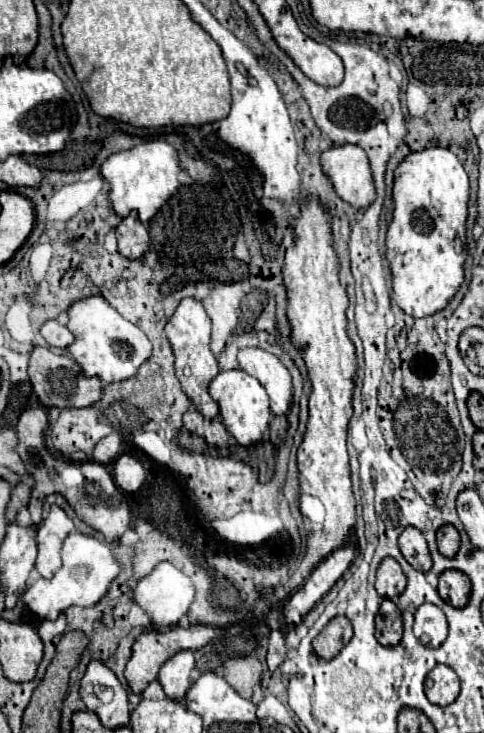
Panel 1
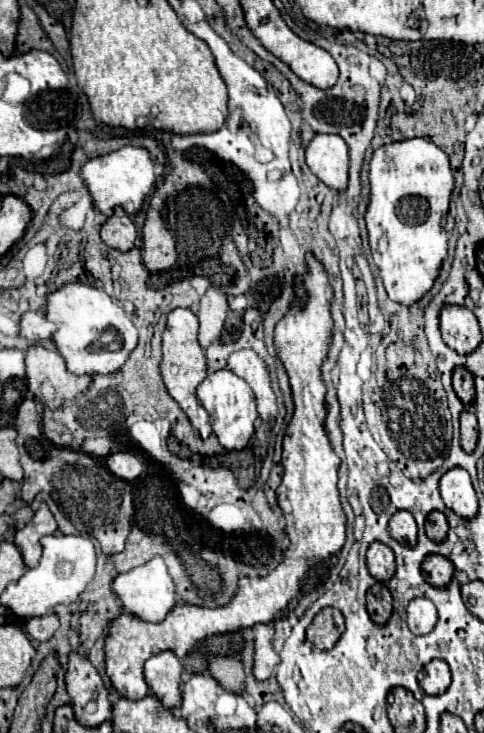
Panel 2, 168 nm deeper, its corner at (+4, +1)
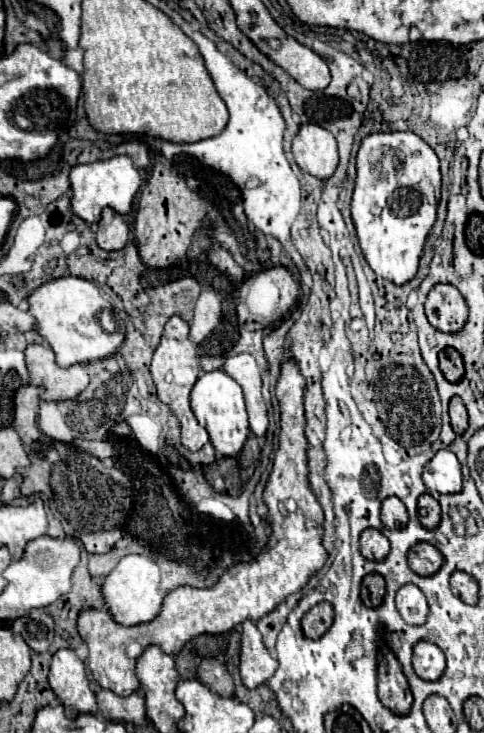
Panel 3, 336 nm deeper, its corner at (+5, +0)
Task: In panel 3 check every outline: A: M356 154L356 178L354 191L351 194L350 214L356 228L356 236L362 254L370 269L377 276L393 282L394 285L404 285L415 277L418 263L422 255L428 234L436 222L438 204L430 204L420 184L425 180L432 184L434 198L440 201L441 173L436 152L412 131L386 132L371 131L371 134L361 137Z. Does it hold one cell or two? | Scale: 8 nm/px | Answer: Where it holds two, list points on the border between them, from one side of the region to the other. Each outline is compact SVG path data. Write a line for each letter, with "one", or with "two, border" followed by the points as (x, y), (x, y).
A: one

